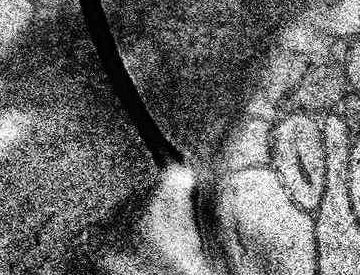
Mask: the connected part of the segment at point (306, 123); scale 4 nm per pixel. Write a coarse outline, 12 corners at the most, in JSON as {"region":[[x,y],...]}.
{"region":[[286,112],[271,167],[287,194],[316,213],[326,190],[321,121]]}

